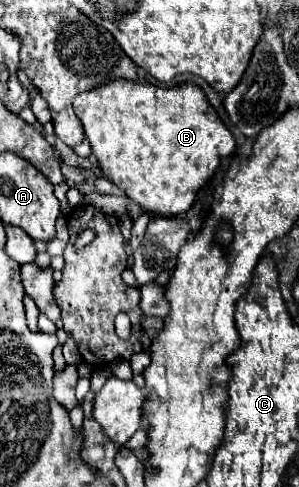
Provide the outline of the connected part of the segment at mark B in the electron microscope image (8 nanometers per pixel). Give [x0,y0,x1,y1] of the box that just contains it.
[73,79,235,215]

